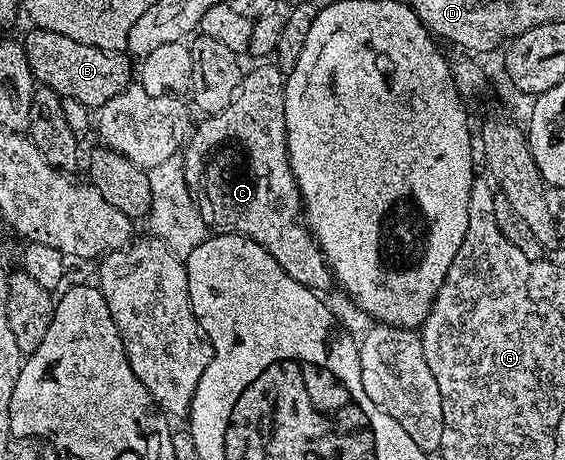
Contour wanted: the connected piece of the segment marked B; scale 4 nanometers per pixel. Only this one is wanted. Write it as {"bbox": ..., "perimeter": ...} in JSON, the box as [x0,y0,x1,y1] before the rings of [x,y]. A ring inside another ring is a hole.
{"bbox":[24,28,131,108],"perimeter":[[[37,28],[31,31],[31,34],[24,38],[24,45],[35,83],[52,88],[52,92],[56,92],[61,98],[80,100],[80,104],[99,108],[131,85],[131,59],[125,53],[92,48],[88,44],[71,40],[68,36],[60,36],[60,32]]]}

